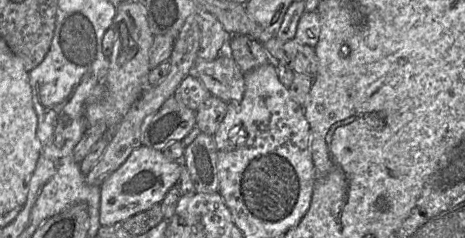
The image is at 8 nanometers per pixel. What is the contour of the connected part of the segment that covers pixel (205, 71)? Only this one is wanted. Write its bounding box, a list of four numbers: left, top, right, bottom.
[191,42,244,102]

